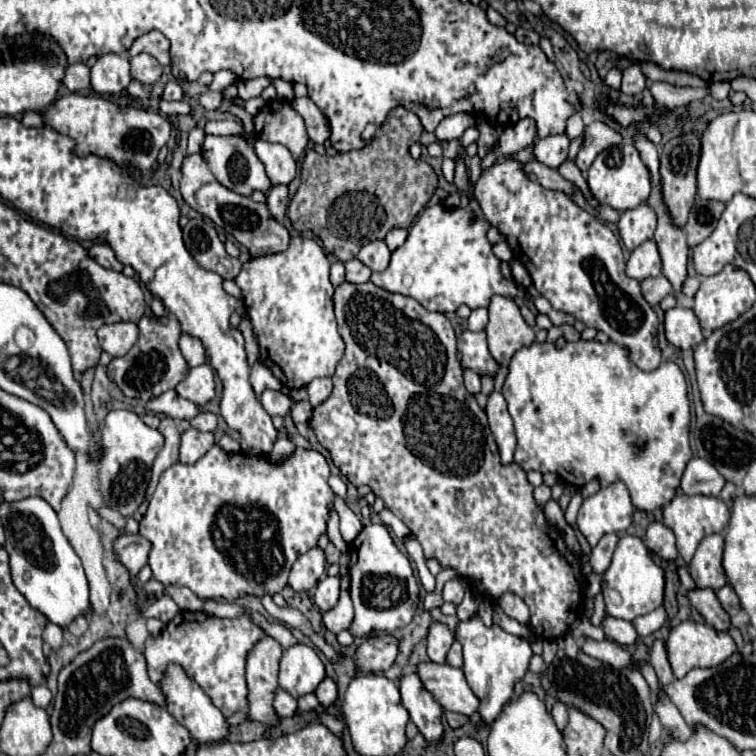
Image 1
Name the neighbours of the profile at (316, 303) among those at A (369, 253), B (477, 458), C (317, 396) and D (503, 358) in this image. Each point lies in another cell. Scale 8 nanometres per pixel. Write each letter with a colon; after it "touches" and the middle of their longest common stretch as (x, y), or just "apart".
A: apart
B: touches (344, 343)
C: touches (317, 377)
D: apart

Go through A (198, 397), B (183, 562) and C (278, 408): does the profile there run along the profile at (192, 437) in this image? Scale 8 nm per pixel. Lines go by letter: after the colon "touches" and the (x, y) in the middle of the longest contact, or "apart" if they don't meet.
A: apart
B: touches (197, 459)
C: apart

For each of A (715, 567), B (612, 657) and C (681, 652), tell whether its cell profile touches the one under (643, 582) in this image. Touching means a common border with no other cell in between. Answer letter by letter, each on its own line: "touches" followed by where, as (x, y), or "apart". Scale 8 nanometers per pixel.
A: apart
B: apart
C: apart

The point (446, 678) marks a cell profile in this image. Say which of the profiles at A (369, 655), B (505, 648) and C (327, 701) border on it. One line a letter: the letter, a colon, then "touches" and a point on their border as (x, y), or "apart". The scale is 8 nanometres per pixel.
A: apart
B: touches (472, 689)
C: apart

